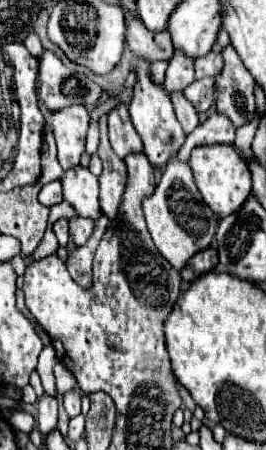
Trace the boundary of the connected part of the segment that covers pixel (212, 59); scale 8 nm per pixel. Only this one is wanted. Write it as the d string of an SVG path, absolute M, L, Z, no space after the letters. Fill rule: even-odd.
M208 52L206 56L194 60L194 68L196 68L196 78L216 76L222 70L222 56L216 52Z

